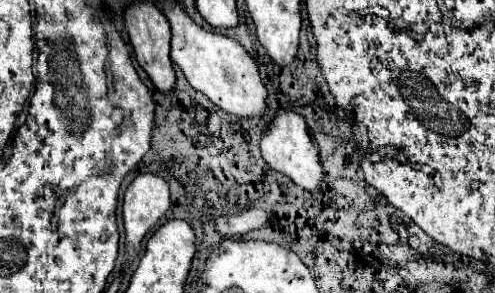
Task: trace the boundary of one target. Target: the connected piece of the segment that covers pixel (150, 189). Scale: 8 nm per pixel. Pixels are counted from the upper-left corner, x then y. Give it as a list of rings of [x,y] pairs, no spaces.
[[[140,173],[124,193],[122,217],[126,245],[138,249],[144,235],[156,225],[170,207],[168,183],[152,173]]]

